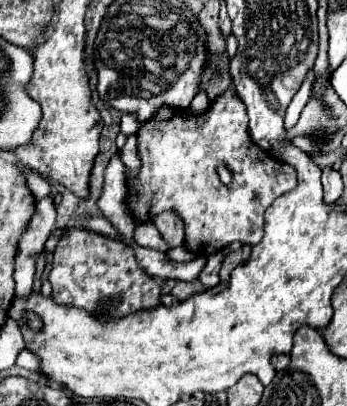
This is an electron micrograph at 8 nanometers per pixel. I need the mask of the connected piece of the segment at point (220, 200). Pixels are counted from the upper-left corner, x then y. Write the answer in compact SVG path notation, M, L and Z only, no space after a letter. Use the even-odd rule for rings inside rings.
M224 93L218 97L204 113L204 123L188 117L186 113L176 113L172 107L162 107L150 121L142 123L138 131L138 153L142 159L142 169L136 179L130 181L128 207L136 219L150 221L162 211L174 209L186 225L184 245L196 255L214 253L234 241L256 245L264 235L264 211L280 195L294 189L298 183L298 173L292 165L276 161L268 151L256 147L248 133L246 107L236 93ZM228 161L232 171L232 183L222 185L216 175L216 165Z

